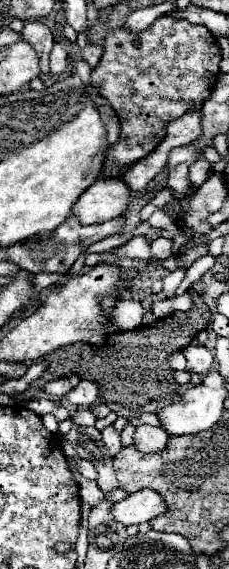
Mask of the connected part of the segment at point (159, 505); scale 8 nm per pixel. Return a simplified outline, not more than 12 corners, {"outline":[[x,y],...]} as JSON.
{"outline":[[145,488],[115,502],[111,516],[123,526],[149,522],[165,510]]}

